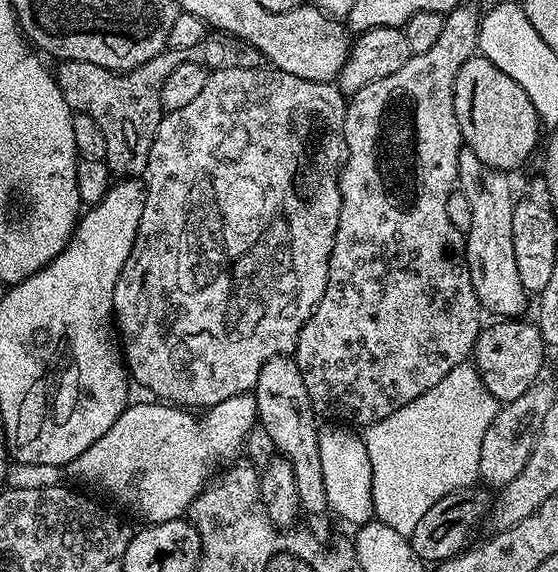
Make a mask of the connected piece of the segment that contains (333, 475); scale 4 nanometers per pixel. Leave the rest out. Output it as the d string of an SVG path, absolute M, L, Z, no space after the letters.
M327 423L319 430L317 447L321 453L321 479L325 481L325 495L330 512L336 513L343 521L348 521L351 527L366 525L375 513L373 507L373 471L369 467L369 451L365 451L362 436L351 427L340 427L335 423Z

